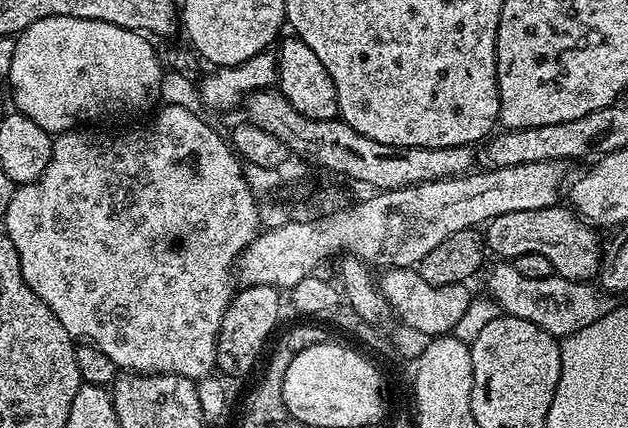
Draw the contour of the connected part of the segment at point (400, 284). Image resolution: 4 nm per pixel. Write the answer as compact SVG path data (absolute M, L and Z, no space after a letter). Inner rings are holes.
M387 267L381 274L377 286L387 300L391 313L396 314L403 325L424 332L430 338L449 335L469 310L472 292L465 283L416 290L418 274L413 267Z

